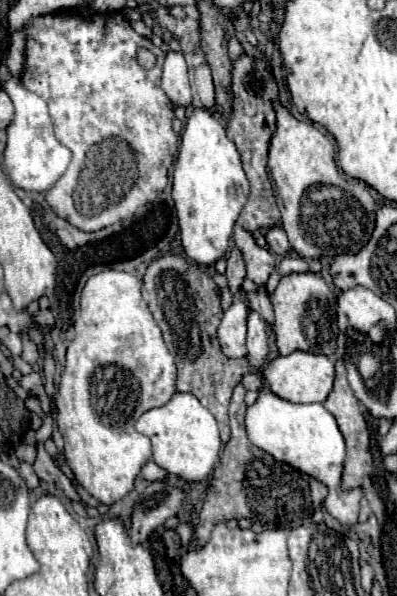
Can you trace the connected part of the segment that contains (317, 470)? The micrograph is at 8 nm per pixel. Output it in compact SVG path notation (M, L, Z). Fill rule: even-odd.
M263 386L259 388L259 398L255 400L255 404L251 404L245 412L245 426L249 442L253 446L265 450L275 460L287 462L303 474L317 478L329 488L331 496L327 496L323 504L335 520L339 520L341 524L359 522L359 502L363 498L363 490L355 488L343 492L339 488L345 460L345 442L335 418L321 404L293 404L275 396L267 386Z

